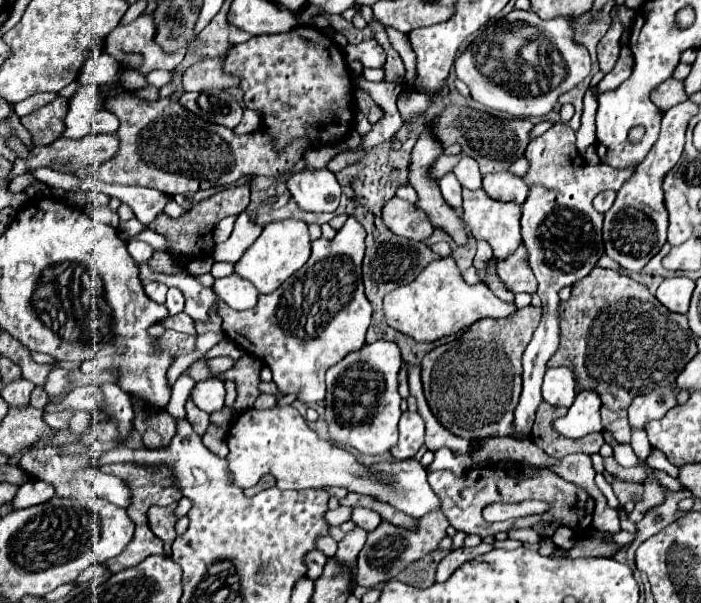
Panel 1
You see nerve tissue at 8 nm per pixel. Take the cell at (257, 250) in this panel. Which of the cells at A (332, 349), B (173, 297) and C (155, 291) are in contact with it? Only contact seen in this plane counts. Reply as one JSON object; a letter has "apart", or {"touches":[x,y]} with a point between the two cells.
{"A":{"touches":[292,274]},"B":"apart","C":"apart"}

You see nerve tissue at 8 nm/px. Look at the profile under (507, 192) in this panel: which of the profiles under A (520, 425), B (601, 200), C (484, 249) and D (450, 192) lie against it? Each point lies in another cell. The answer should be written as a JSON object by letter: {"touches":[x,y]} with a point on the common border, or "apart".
{"A":{"touches":[528,190]},"B":"apart","C":"apart","D":"apart"}

